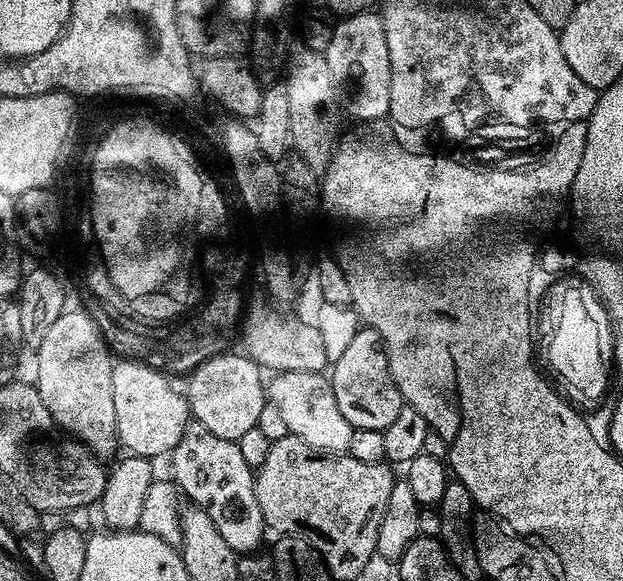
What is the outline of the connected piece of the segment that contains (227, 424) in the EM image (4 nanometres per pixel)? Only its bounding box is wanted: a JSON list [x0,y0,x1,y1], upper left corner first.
[186,350,266,440]

